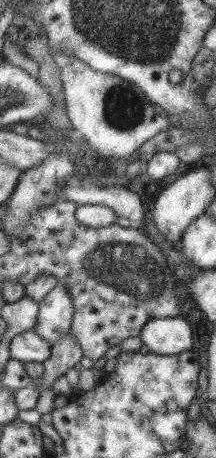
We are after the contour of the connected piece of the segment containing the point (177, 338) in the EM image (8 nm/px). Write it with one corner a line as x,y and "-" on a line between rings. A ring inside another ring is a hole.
180,315
146,321
138,336
151,353
175,355
191,347
191,327

